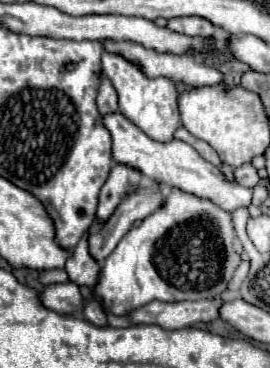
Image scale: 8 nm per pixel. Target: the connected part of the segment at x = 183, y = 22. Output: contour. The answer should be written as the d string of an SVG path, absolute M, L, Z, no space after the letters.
M178 17L178 19L170 19L168 27L172 31L184 33L184 35L202 35L208 37L216 31L214 23L206 23L206 19L198 19L198 17Z

